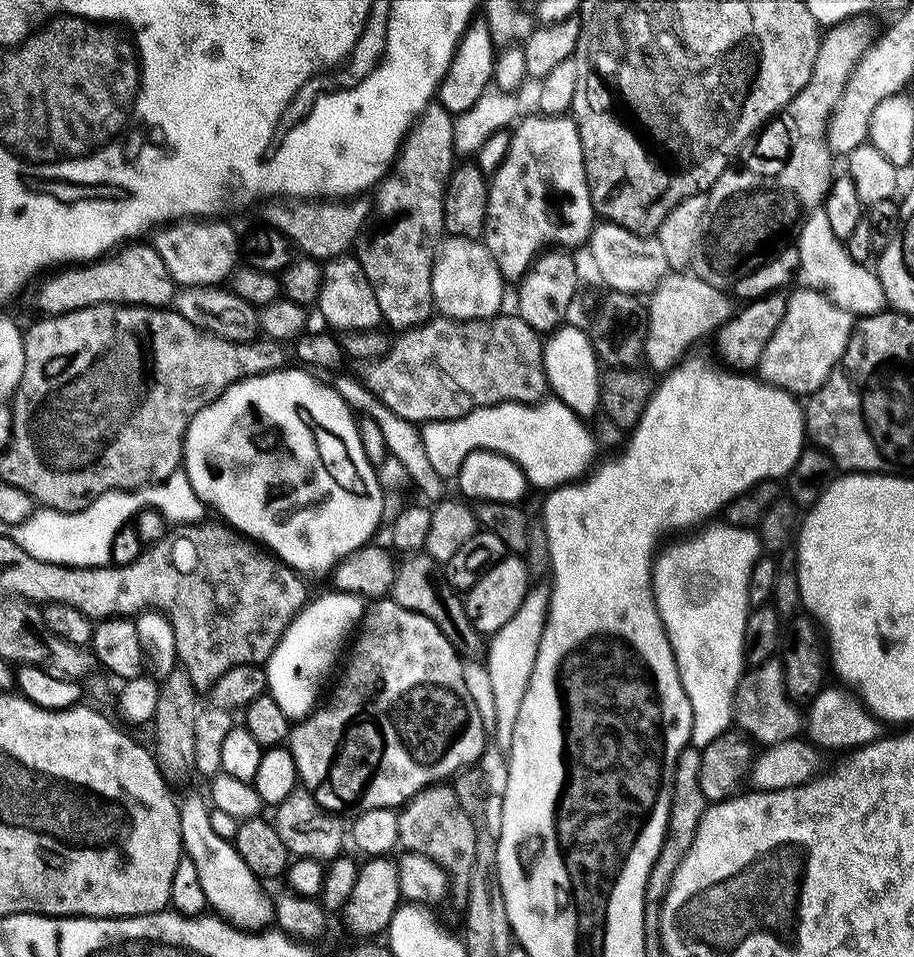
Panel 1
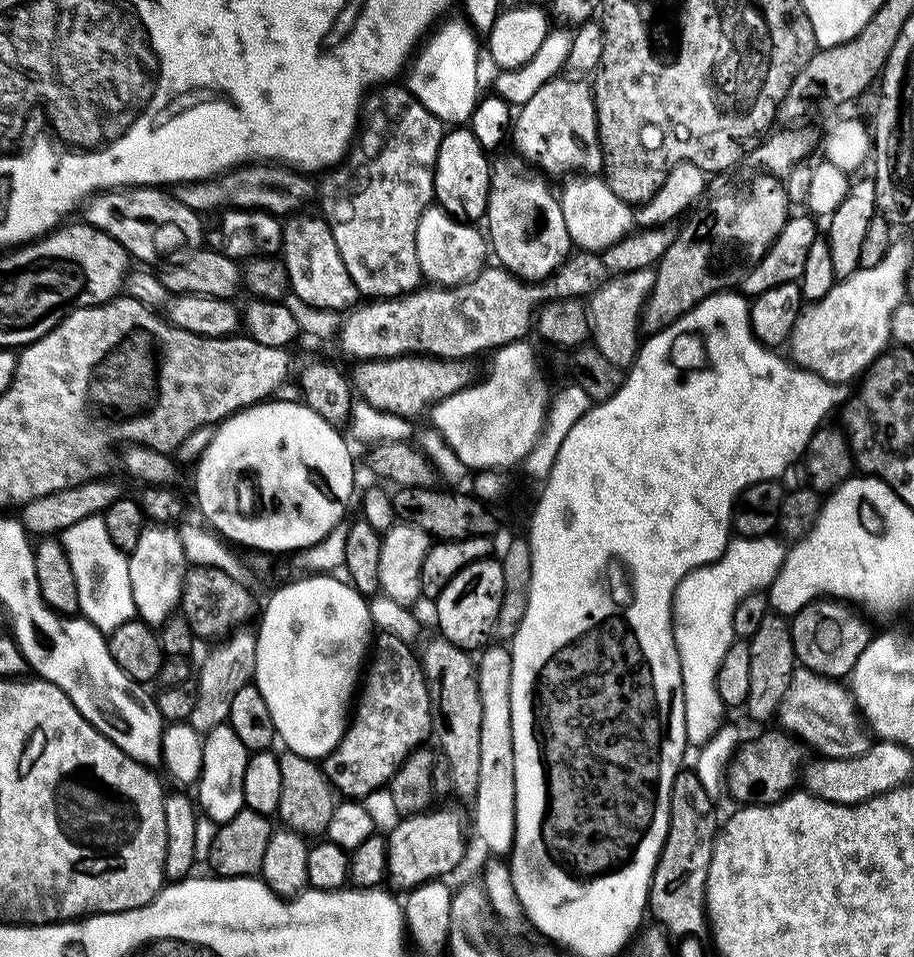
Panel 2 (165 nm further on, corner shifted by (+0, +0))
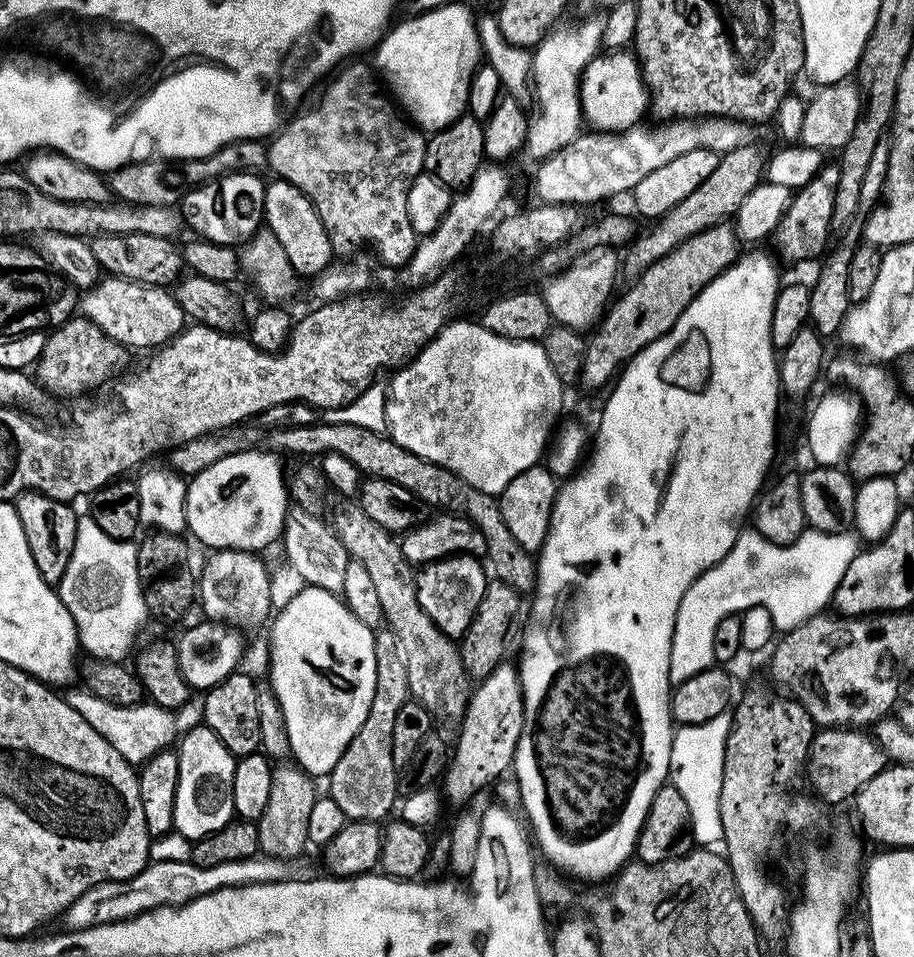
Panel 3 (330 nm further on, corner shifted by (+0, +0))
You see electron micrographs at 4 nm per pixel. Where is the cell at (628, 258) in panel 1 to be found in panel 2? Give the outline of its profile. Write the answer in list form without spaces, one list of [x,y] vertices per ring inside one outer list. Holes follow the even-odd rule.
[[[572,178],[564,188],[564,196],[559,197],[564,207],[566,230],[570,230],[573,245],[577,249],[599,252],[601,248],[609,248],[622,237],[629,235],[634,228],[634,212],[614,190],[610,190],[607,180],[603,178]]]

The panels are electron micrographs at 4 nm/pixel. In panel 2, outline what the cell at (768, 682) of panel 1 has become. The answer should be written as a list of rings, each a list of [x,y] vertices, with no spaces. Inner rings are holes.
[[[797,666],[794,670],[794,674],[790,678],[790,686],[780,703],[779,720],[779,727],[789,736],[799,740],[809,749],[817,748],[820,751],[817,753],[821,757],[830,760],[858,758],[858,754],[862,754],[870,746],[870,733],[861,717],[859,708],[856,707],[856,700],[851,691],[841,681],[832,680],[829,676],[814,674],[814,670],[809,668]]]

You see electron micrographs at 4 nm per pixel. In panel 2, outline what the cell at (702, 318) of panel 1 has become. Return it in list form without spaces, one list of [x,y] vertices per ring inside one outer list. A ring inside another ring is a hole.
[[[652,268],[630,270],[611,276],[607,282],[587,297],[586,307],[591,328],[590,340],[610,363],[617,366],[631,365],[642,343],[642,309],[652,287],[656,274]]]

